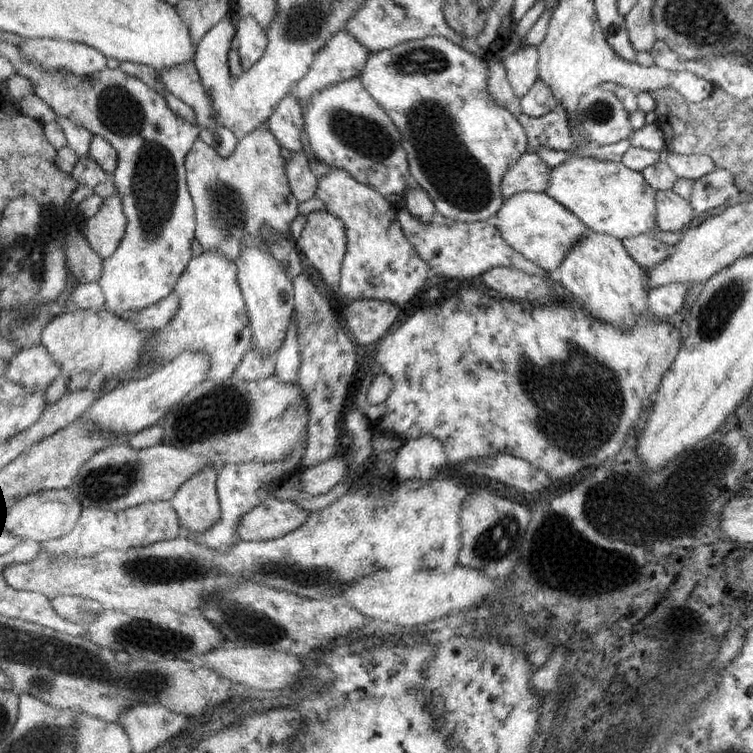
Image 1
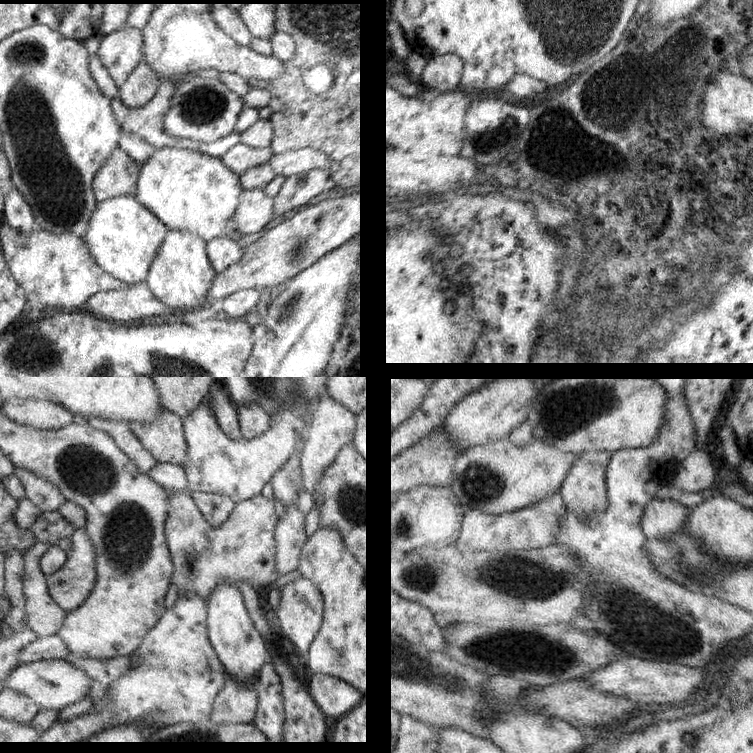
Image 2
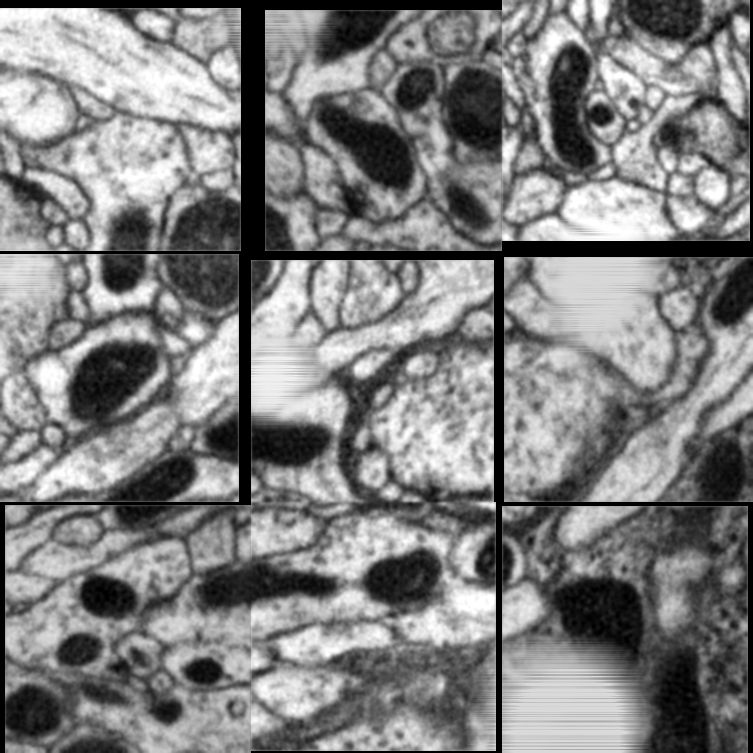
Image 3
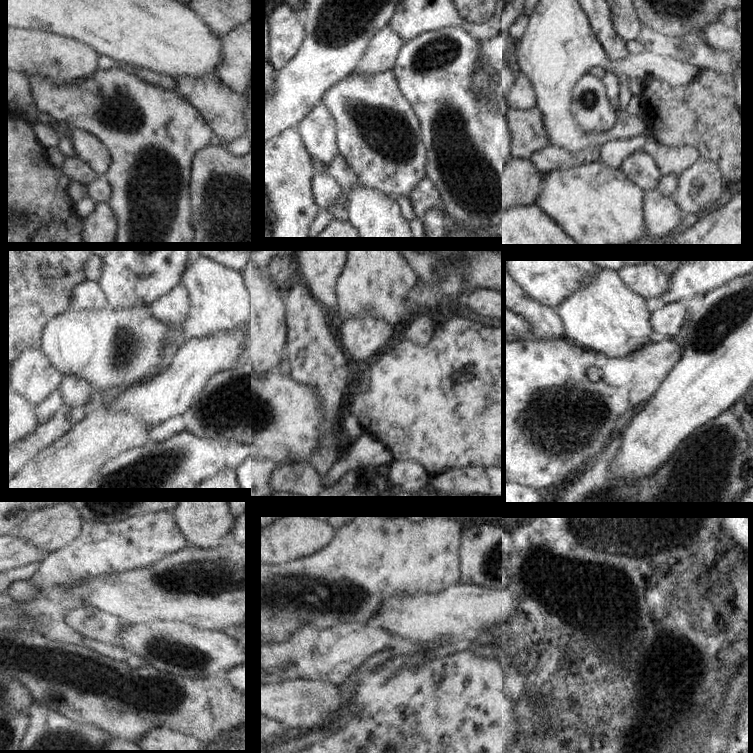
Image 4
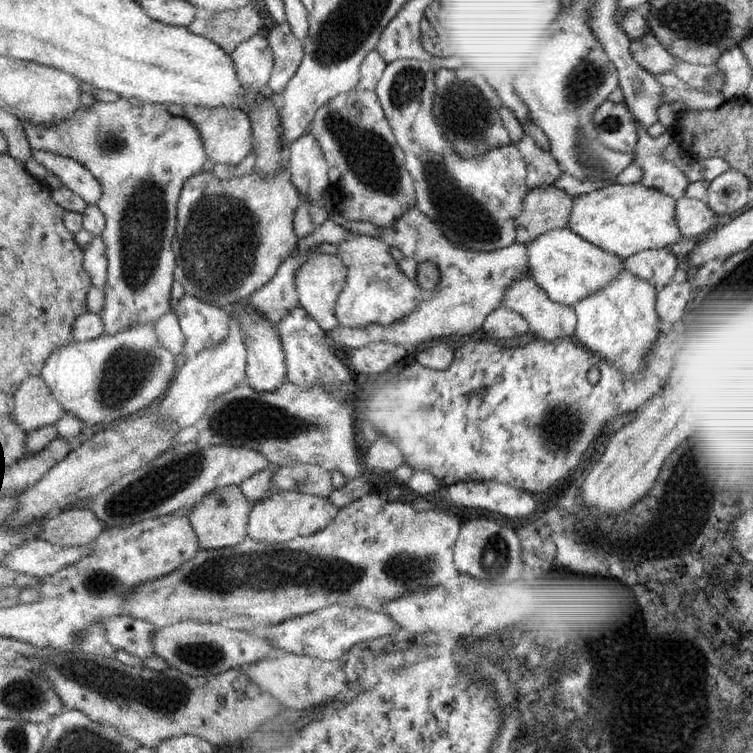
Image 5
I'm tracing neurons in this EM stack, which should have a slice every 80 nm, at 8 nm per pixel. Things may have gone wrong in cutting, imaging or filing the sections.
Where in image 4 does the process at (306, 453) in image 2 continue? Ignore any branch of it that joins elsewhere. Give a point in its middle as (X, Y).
(384, 51)

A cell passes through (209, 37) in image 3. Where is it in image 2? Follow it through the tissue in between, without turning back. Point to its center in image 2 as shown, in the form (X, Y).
(183, 392)

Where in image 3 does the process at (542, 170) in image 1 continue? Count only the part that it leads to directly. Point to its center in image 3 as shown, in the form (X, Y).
(539, 192)

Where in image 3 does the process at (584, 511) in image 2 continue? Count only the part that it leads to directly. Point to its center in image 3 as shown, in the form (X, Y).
(214, 546)

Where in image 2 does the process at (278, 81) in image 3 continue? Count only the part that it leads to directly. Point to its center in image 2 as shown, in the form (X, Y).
(254, 419)

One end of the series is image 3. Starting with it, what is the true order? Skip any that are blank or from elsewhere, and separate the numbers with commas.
3, 5, 4, 1, 2

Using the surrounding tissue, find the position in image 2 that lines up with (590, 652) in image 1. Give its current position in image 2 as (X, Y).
(594, 254)

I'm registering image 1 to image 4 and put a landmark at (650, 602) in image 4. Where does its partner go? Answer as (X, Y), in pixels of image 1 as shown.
(661, 587)

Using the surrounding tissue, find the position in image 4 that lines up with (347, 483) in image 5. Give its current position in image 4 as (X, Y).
(333, 489)

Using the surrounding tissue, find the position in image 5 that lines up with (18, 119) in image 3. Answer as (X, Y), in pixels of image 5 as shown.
(20, 114)

